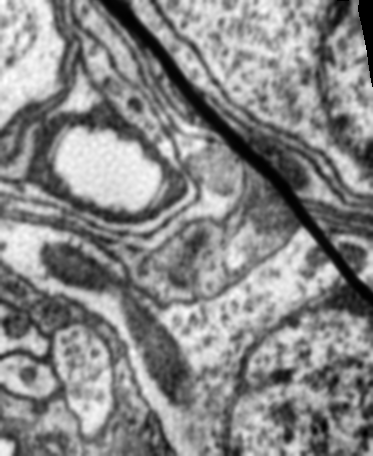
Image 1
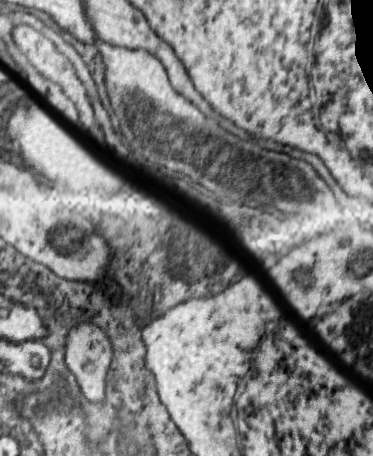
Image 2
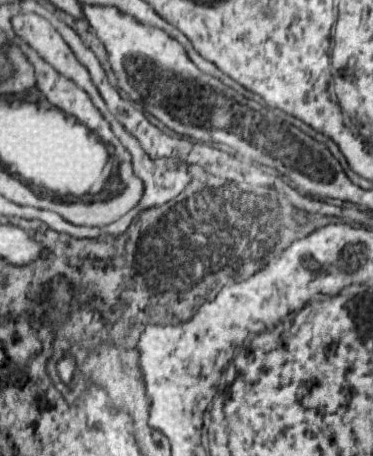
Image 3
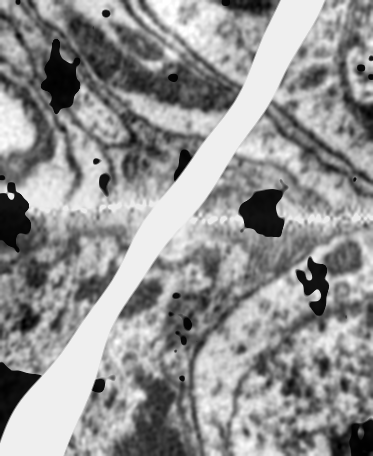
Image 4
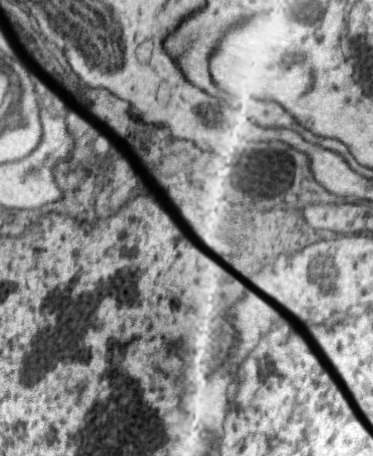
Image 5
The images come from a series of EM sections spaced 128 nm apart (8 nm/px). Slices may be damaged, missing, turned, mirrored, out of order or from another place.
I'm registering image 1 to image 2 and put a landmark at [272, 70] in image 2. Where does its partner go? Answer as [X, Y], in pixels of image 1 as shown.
[283, 65]

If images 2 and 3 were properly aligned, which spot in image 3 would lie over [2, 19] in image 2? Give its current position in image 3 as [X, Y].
[21, 8]

